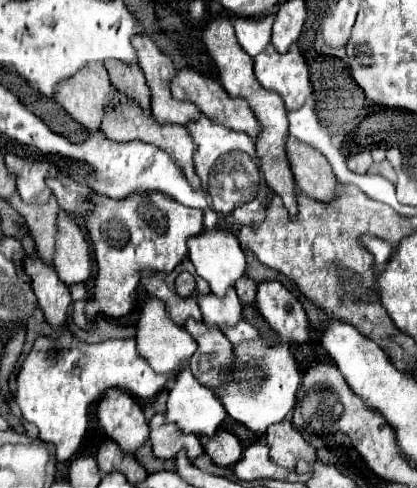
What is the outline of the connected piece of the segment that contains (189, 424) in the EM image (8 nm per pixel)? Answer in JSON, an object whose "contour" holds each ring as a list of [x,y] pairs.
{"contour":[[[184,365],[182,371],[176,375],[176,381],[168,393],[168,403],[166,403],[166,421],[176,423],[184,433],[194,433],[194,435],[208,435],[214,437],[220,429],[222,423],[226,421],[228,413],[220,399],[206,387],[202,385],[192,373],[190,367]]]}

